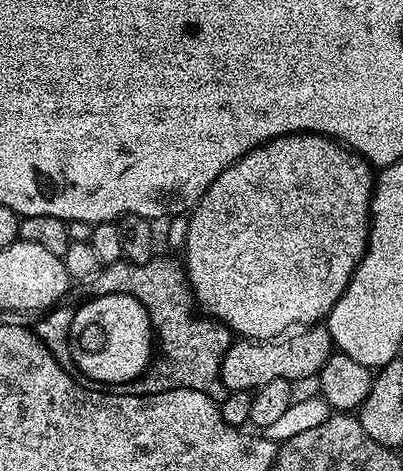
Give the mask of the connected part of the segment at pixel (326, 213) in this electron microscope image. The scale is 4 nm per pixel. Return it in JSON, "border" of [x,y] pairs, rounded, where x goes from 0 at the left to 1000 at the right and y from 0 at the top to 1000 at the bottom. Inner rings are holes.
{"border":[[[710,285],[672,293],[658,306],[628,314],[598,340],[588,340],[494,420],[481,446],[464,463],[464,518],[452,524],[449,548],[459,558],[464,601],[484,622],[484,639],[504,650],[536,684],[573,699],[576,711],[603,722],[682,722],[734,696],[759,696],[809,677],[821,658],[846,637],[876,577],[911,533],[911,499],[921,493],[921,406],[926,401],[926,355],[876,318],[799,285]]]}

